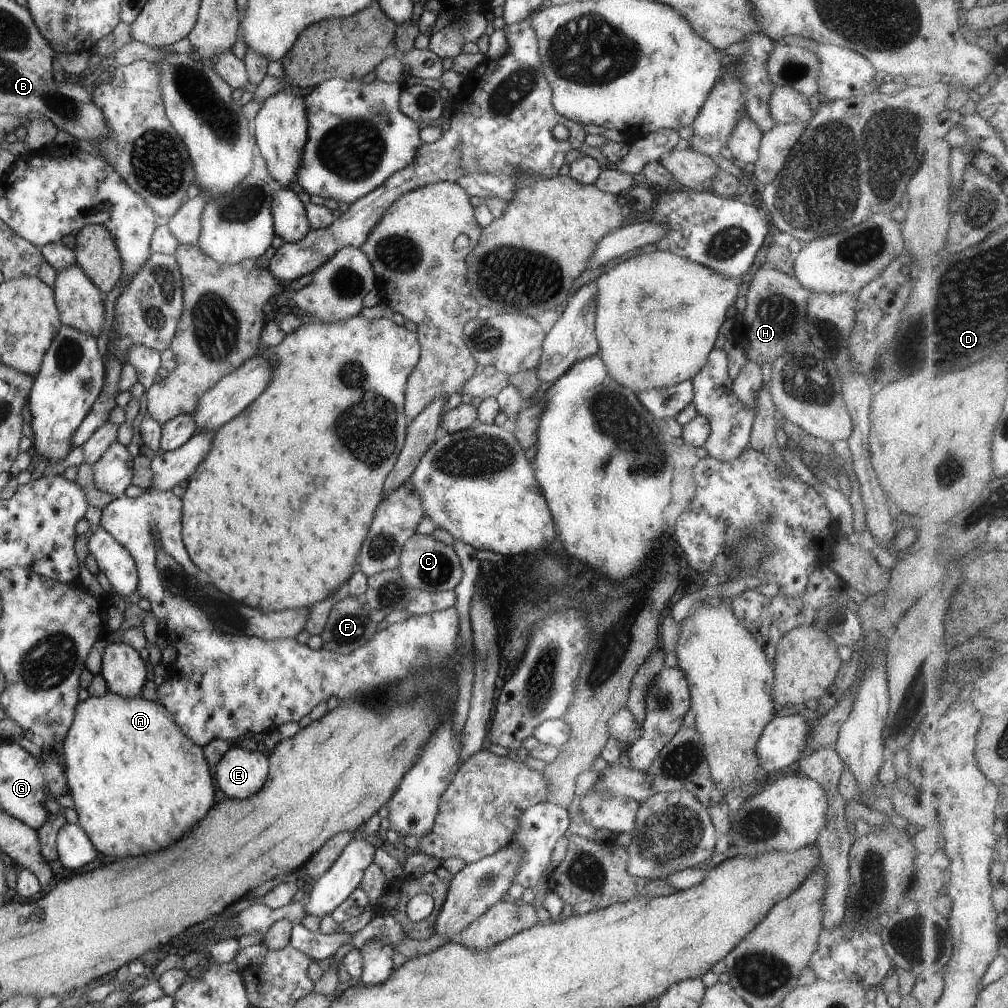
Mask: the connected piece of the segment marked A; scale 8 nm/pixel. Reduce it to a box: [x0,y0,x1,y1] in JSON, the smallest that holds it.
[59,691,213,858]

